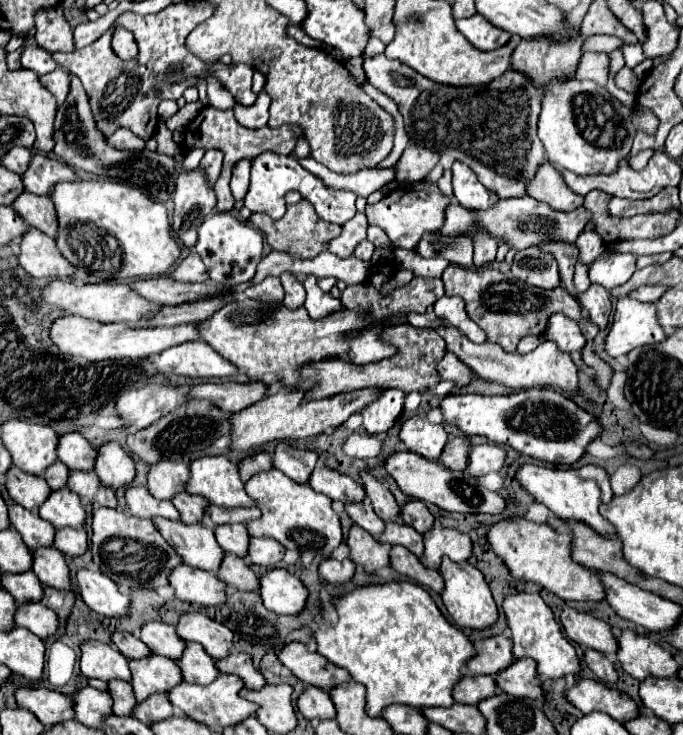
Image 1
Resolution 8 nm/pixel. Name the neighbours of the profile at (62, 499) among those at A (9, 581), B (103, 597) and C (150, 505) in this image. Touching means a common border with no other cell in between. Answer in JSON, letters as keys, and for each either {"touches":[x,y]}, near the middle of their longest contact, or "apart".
{"A":"apart","B":"apart","C":"apart"}

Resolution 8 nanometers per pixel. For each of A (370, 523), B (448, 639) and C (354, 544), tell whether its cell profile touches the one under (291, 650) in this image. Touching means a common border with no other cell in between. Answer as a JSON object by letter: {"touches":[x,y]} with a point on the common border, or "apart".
{"A":"apart","B":{"touches":[336,665]},"C":"apart"}

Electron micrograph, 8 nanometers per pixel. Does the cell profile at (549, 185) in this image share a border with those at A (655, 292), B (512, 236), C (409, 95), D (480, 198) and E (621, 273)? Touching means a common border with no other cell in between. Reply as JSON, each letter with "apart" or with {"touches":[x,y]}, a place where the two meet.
{"A":"apart","B":{"touches":[551,206]},"C":{"touches":[534,176]},"D":"apart","E":"apart"}

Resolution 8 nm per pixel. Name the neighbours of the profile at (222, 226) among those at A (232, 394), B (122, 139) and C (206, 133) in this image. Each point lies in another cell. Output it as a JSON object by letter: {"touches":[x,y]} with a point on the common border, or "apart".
{"A":"apart","B":"apart","C":{"touches":[223,211]}}

